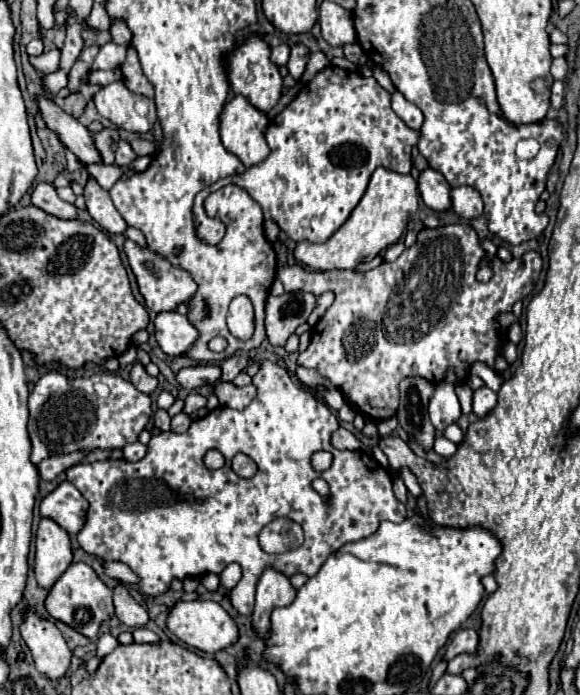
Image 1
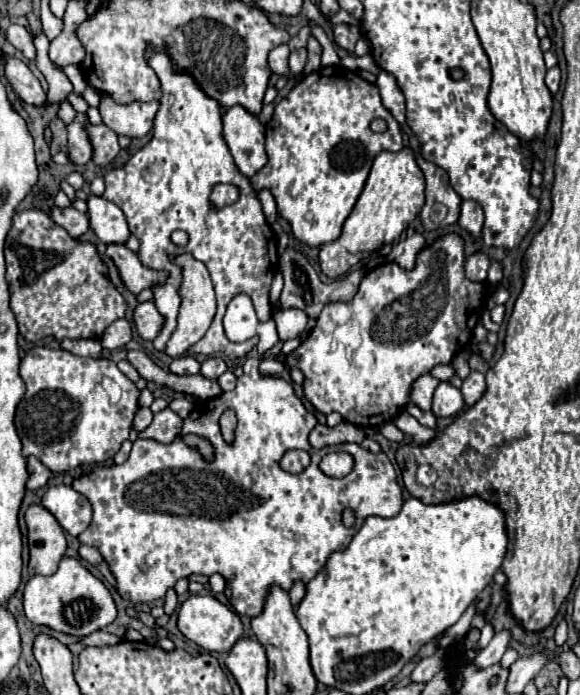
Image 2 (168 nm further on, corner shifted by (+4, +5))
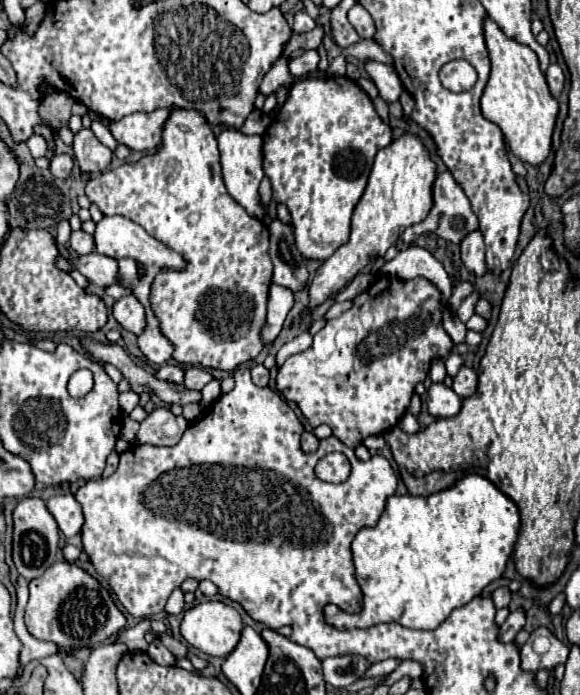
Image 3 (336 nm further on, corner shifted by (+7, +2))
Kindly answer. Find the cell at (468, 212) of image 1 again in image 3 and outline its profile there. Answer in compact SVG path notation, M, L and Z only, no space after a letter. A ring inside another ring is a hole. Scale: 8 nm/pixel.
M480 230L468 234L468 238L464 238L460 246L462 246L462 262L468 268L468 272L474 276L484 276L488 268L484 262L484 238Z

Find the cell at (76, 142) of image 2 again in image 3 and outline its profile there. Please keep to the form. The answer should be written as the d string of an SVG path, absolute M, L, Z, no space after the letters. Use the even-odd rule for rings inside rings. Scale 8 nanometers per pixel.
M60 154L60 156L54 156L50 160L50 172L56 178L66 178L70 174L72 166L74 166L74 162L72 162L72 158L68 154Z

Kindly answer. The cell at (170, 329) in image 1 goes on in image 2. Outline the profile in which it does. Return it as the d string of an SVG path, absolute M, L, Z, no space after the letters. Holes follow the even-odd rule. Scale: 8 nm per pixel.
M139 303L139 307L135 309L135 325L137 325L141 339L153 341L161 333L163 323L165 323L165 319L157 311L155 303Z

